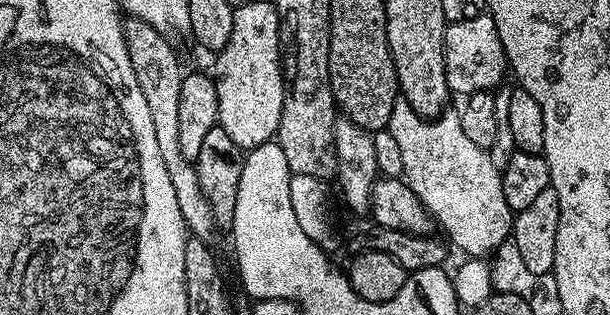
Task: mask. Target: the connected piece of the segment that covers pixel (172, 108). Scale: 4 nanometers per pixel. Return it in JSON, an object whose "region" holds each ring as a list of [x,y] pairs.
{"region":[[[128,19],[123,25],[123,46],[129,50],[131,72],[137,74],[137,86],[141,94],[145,94],[147,118],[153,122],[153,138],[155,151],[161,154],[163,168],[169,170],[171,192],[177,194],[179,219],[186,224],[187,231],[196,240],[210,241],[210,236],[217,232],[213,218],[213,210],[209,210],[209,202],[205,202],[205,194],[201,194],[201,182],[197,182],[197,174],[192,161],[181,154],[178,137],[178,112],[181,106],[181,82],[185,68],[179,65],[179,56],[175,53],[172,41],[162,36],[149,22]]]}

